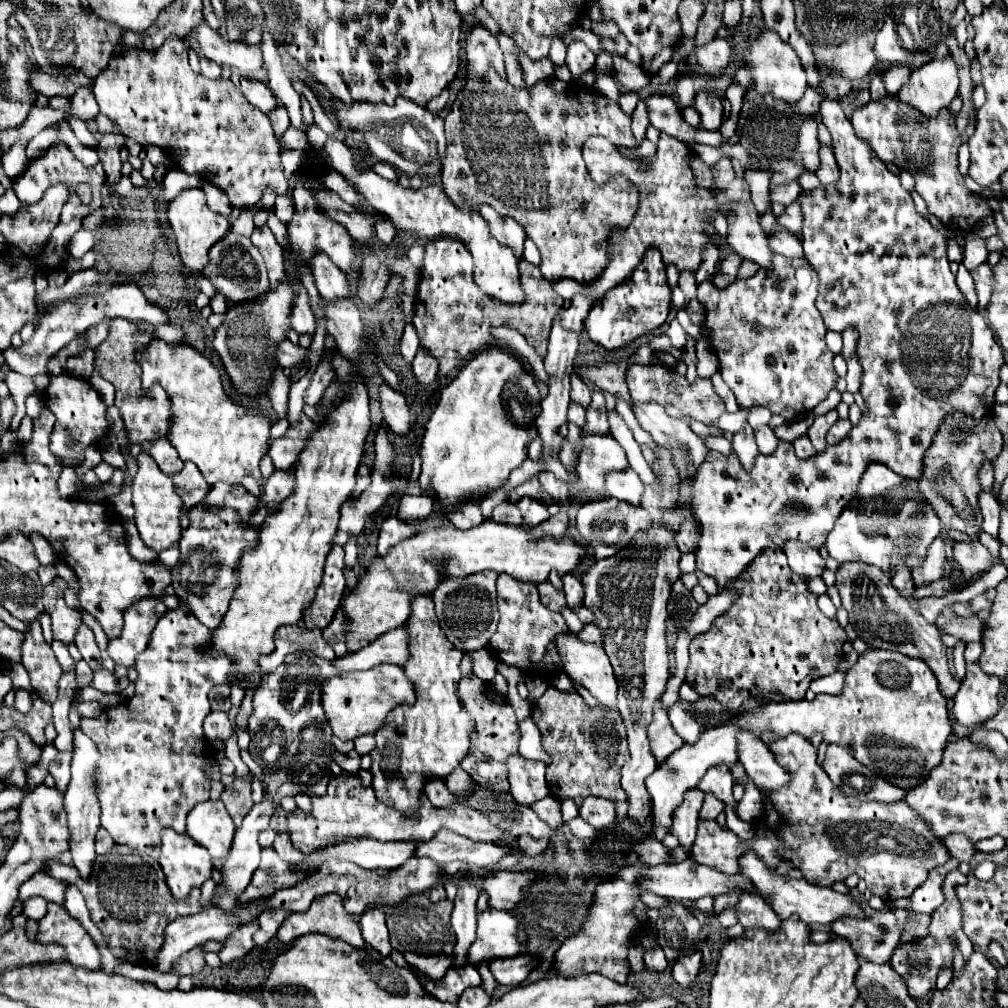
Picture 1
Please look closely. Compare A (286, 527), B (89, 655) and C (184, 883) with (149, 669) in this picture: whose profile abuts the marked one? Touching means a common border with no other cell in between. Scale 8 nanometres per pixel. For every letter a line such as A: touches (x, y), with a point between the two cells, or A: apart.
A: touches (220, 653)
B: apart
C: touches (160, 838)

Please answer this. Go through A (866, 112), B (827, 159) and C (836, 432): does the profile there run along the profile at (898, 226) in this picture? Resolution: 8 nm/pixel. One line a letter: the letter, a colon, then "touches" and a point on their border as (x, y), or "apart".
A: touches (865, 142)
B: touches (838, 168)
C: touches (843, 438)

